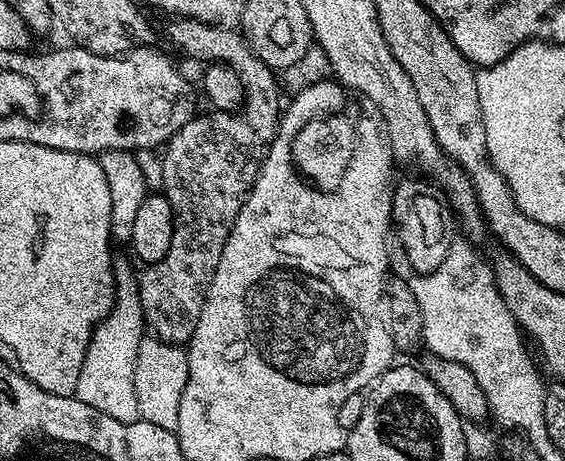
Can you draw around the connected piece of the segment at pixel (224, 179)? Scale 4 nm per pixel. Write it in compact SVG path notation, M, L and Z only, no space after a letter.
M175 18L174 23L170 27L170 39L178 47L183 47L186 53L200 53L198 51L210 51L210 59L217 61L232 70L237 71L242 77L242 89L244 92L244 112L235 113L233 111L214 111L210 115L195 114L193 119L188 121L188 125L184 125L171 139L165 144L166 152L162 155L162 187L161 190L166 196L166 200L172 205L172 213L174 214L174 232L172 233L172 245L168 245L168 253L164 253L164 257L160 261L149 264L145 268L146 272L143 275L137 276L138 281L138 296L142 302L142 317L147 328L152 330L153 338L160 339L166 343L175 345L189 344L192 333L196 329L196 321L200 321L200 313L206 304L206 295L210 291L210 282L216 273L216 269L220 265L220 257L224 253L224 247L230 236L230 230L234 228L240 209L246 204L246 198L250 195L250 190L254 187L254 183L258 179L258 171L262 167L262 163L266 160L266 151L270 148L270 142L274 139L274 133L278 126L280 118L280 106L278 107L278 89L280 90L280 79L276 74L275 68L270 67L264 61L260 61L254 56L254 51L250 47L247 36L241 30L234 27L213 27L207 23L197 23L195 19Z

